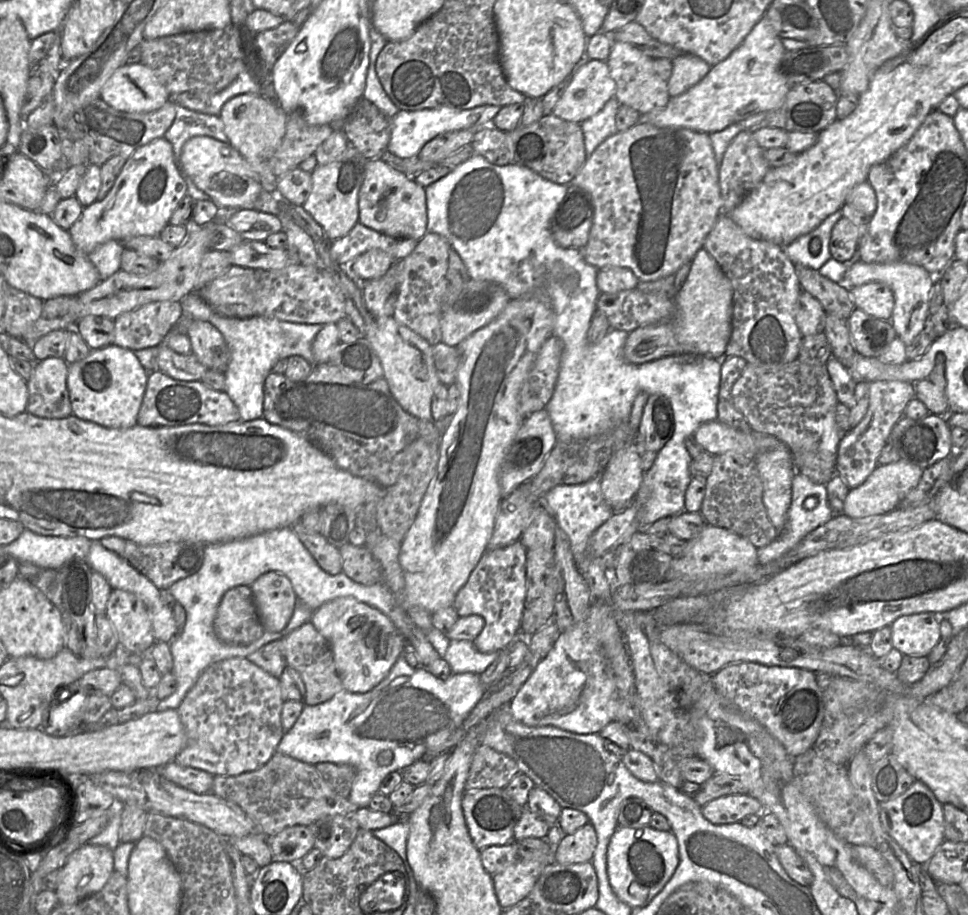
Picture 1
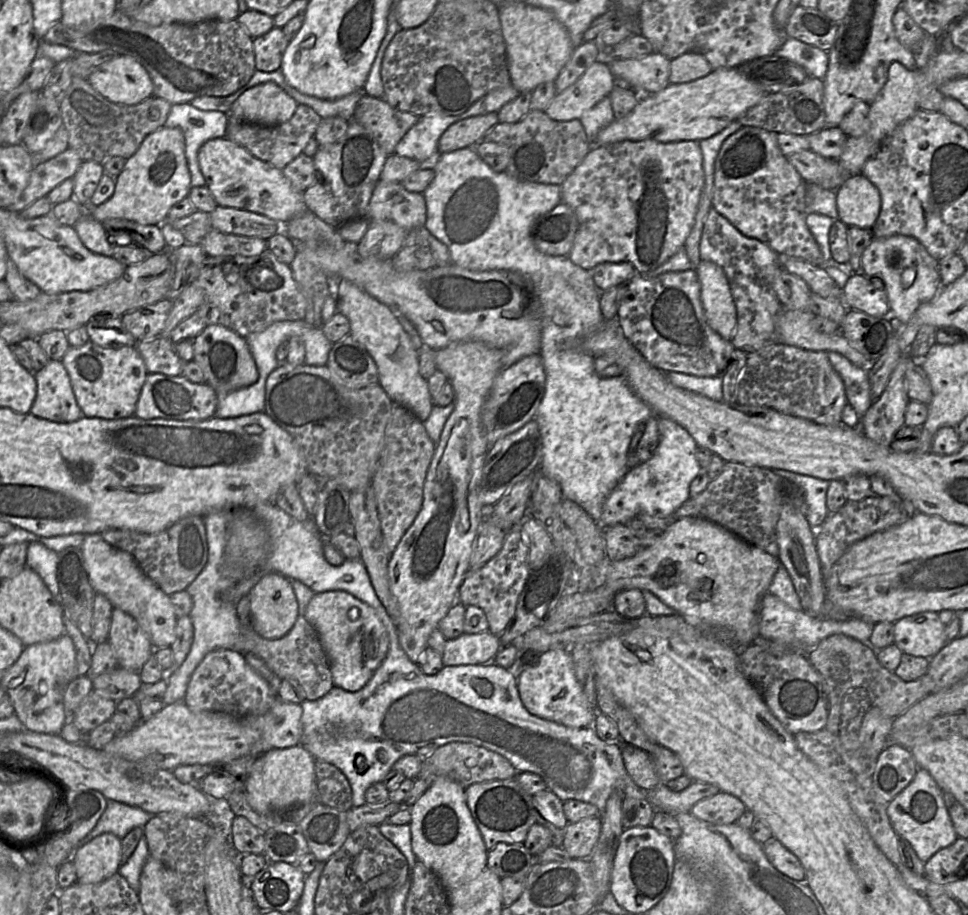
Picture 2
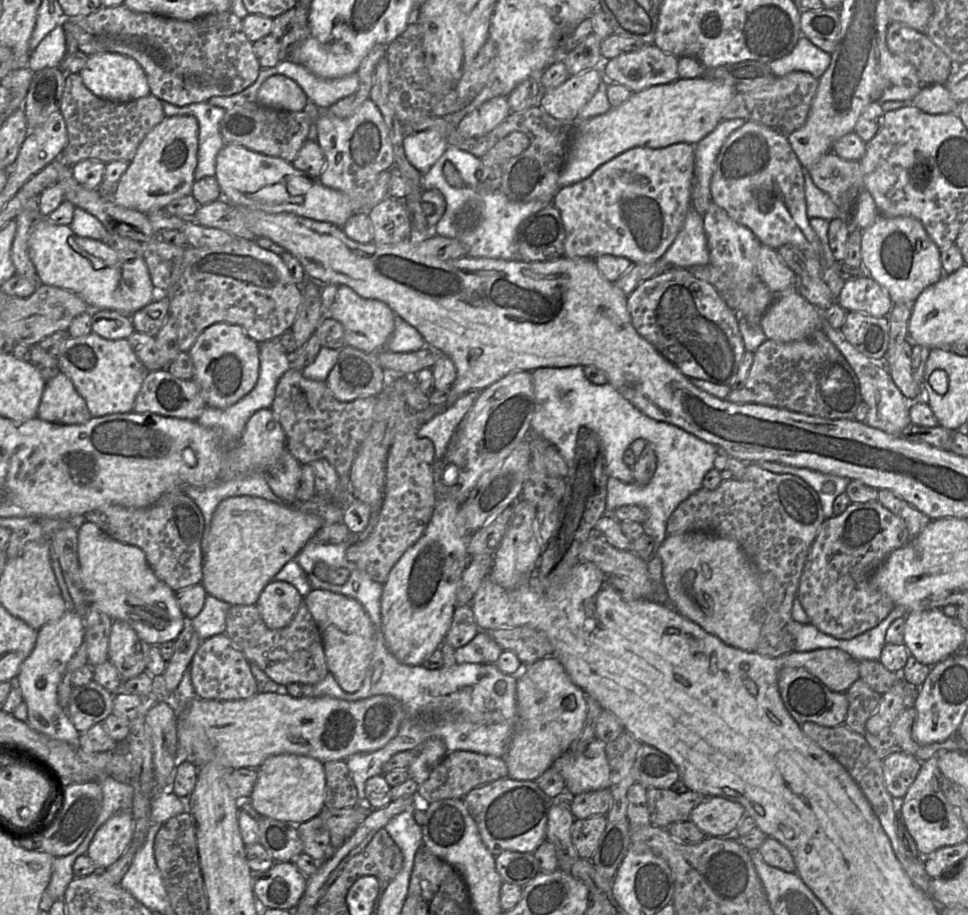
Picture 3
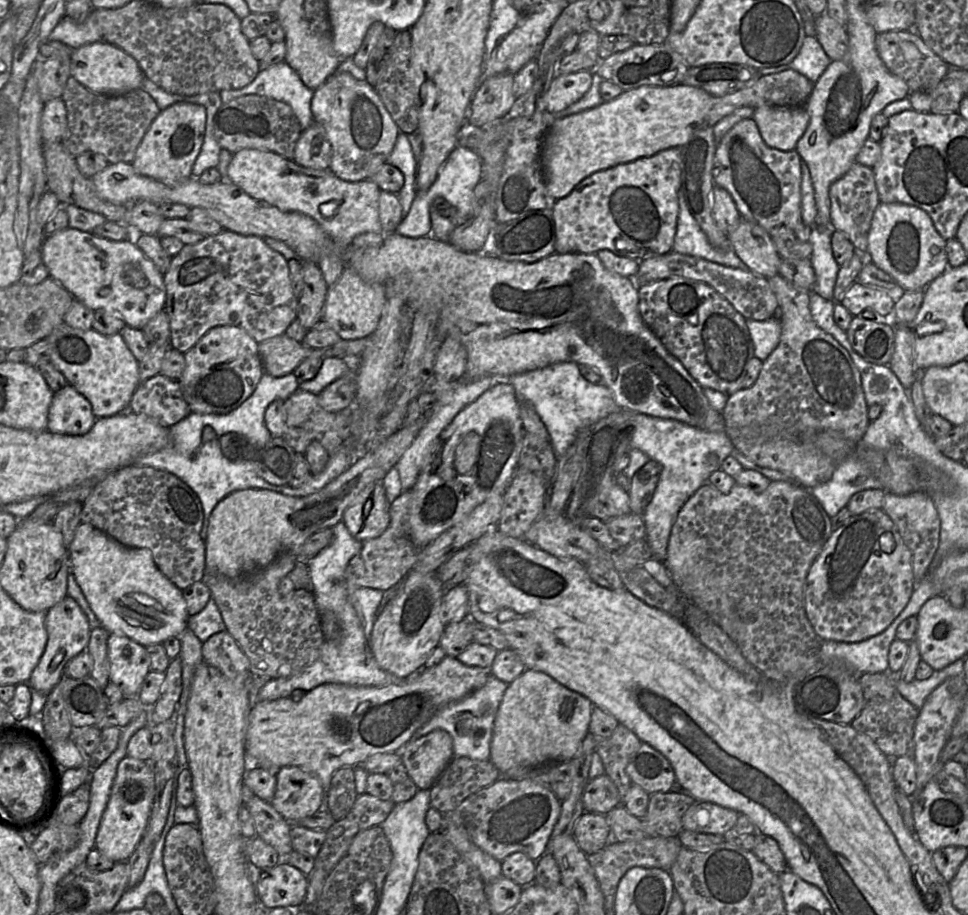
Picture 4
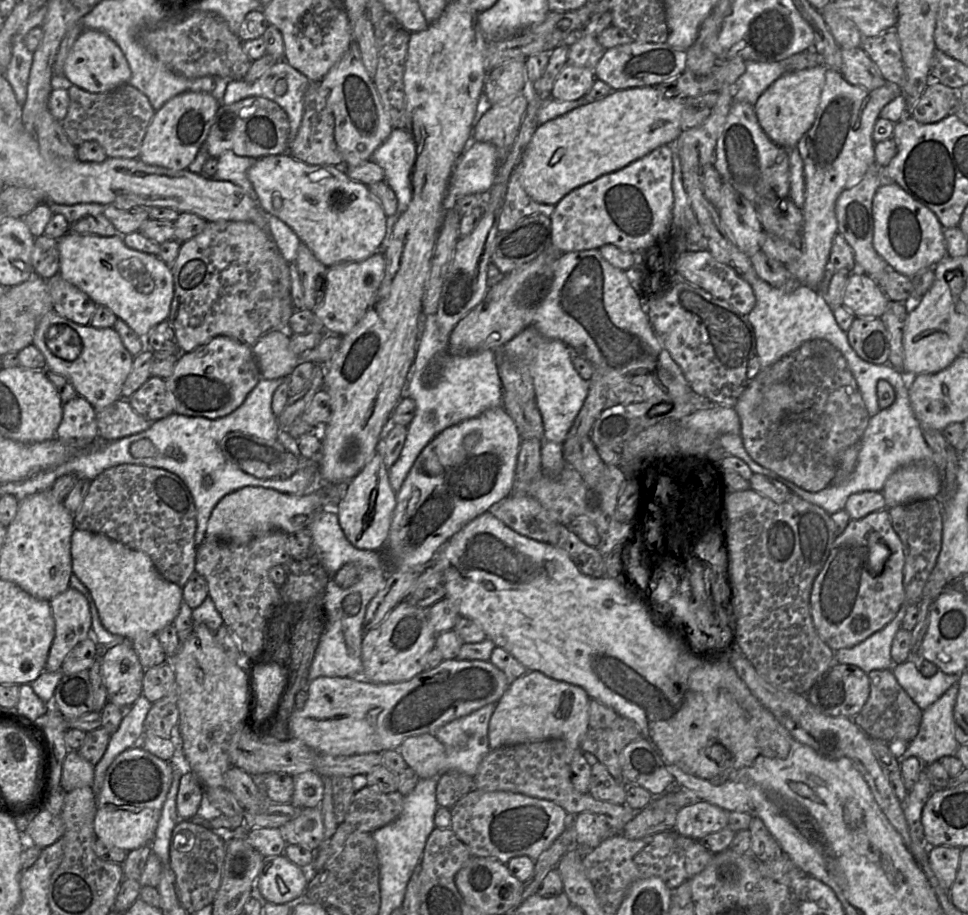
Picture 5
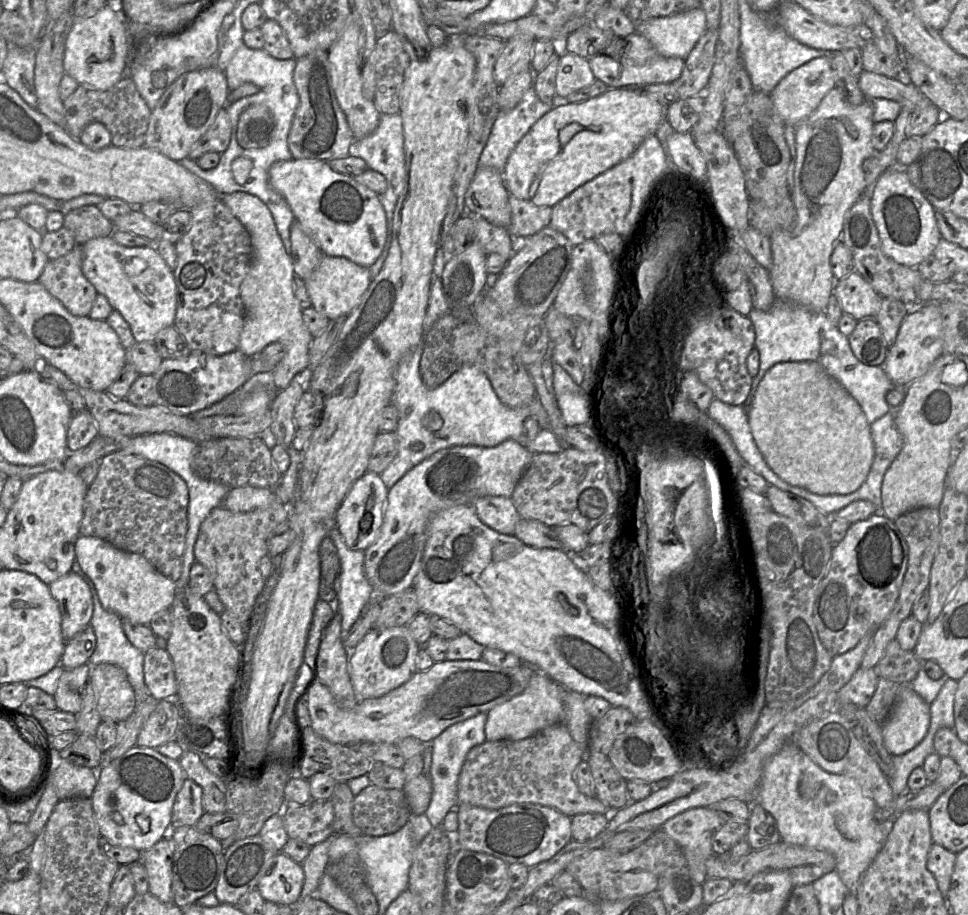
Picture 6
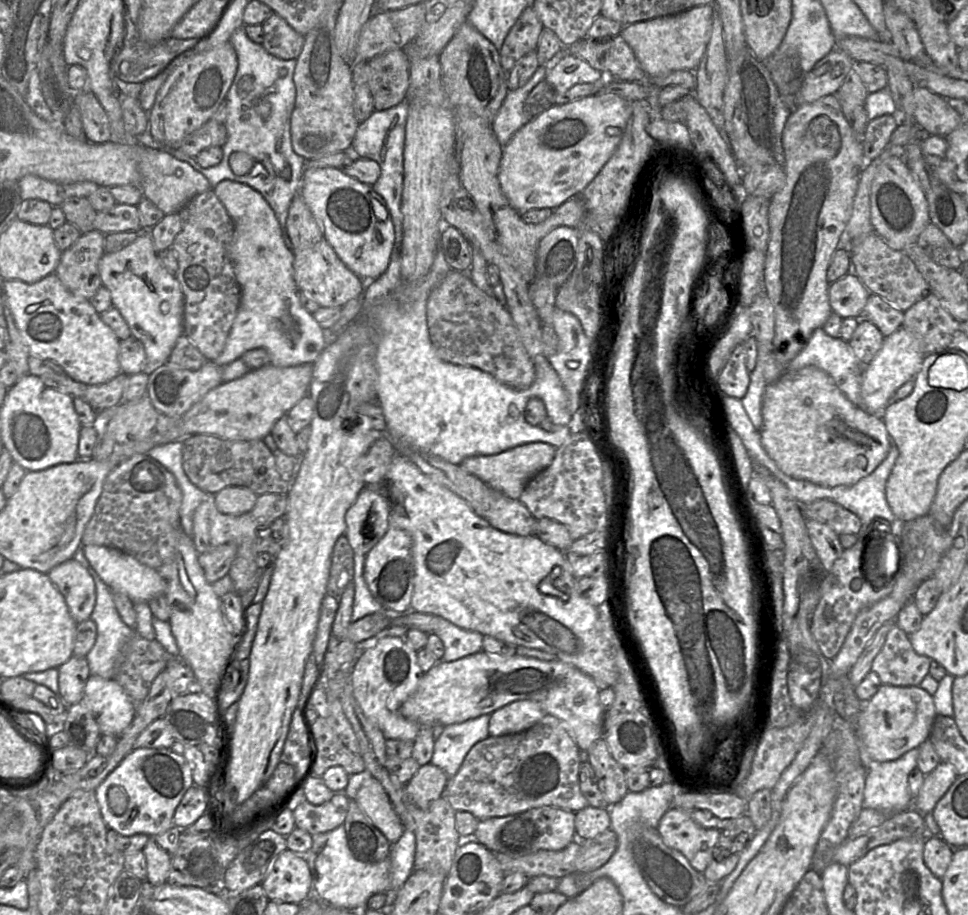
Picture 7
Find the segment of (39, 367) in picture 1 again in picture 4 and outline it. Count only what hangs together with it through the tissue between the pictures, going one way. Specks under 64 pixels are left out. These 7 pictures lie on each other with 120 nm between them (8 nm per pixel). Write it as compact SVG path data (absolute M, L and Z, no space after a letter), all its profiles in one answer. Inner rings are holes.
M68 384L54 392L47 430L63 435L84 435L91 430L96 419L90 402Z

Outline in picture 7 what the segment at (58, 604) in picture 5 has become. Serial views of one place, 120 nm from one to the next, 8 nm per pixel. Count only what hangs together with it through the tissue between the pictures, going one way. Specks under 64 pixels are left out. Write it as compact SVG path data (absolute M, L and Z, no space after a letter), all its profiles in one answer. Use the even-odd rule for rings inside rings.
M73 557L53 567L48 577L65 598L75 622L89 619L95 607L96 587L88 570Z

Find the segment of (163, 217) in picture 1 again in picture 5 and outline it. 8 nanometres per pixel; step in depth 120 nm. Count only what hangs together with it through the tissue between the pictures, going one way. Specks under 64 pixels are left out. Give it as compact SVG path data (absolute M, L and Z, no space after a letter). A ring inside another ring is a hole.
M183 92L169 99L155 111L146 129L138 159L151 166L188 169L207 137L219 106L213 96L203 92Z

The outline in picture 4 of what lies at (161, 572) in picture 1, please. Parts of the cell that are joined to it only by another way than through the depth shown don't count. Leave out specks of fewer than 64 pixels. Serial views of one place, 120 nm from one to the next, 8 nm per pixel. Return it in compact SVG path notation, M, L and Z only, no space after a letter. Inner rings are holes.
M123 467L99 480L82 504L81 522L91 524L125 546L149 549L159 570L179 589L202 580L205 568L205 543L200 538L203 509L194 491L175 475L153 467Z

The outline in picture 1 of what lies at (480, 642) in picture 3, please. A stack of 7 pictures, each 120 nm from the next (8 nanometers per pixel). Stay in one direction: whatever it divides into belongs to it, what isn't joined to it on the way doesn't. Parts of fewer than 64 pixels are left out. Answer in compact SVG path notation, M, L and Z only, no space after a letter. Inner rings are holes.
M451 640L444 659L449 664L452 673L480 674L495 661L504 650L489 653L480 652L470 640Z

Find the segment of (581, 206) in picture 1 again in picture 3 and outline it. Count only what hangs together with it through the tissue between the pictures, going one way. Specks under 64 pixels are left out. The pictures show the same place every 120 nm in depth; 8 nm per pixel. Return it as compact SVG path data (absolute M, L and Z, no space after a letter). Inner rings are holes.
M550 205L519 225L516 259L522 262L548 262L565 257L565 238L560 211Z

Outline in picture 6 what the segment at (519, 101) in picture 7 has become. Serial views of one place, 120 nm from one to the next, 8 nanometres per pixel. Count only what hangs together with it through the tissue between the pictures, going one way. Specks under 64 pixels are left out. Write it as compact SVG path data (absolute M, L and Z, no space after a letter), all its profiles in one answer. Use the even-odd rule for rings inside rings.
M531 85L514 109L498 114L479 157L479 166L503 172L510 154L520 140L552 108L553 104L544 103L537 97Z

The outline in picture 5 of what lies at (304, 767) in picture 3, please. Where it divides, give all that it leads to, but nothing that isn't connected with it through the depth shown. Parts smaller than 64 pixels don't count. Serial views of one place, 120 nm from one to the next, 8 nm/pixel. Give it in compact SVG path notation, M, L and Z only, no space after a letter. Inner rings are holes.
M306 771L293 776L293 779L294 792L290 803L301 809L320 806L324 794L323 777Z

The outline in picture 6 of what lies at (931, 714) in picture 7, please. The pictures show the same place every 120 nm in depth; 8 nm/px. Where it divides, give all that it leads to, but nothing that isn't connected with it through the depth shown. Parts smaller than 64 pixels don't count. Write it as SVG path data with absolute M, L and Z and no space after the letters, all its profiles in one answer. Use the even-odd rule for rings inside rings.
M902 686L891 714L882 724L884 746L891 756L903 755L922 741L930 725L930 705L910 686Z

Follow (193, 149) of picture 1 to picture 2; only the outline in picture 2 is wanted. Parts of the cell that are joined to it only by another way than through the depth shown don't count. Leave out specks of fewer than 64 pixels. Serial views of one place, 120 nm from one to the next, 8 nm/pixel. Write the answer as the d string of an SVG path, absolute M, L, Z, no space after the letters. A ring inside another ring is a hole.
M225 137L210 139L200 147L198 165L219 206L259 213L283 224L308 211L304 192L296 191L282 170L254 157Z

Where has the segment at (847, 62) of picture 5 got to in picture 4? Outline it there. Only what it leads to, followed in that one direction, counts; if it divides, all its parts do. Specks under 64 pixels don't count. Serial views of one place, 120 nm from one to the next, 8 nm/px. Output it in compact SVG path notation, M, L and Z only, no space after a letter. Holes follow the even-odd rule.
M826 12L816 15L815 38L831 61L843 60L849 52L846 28Z

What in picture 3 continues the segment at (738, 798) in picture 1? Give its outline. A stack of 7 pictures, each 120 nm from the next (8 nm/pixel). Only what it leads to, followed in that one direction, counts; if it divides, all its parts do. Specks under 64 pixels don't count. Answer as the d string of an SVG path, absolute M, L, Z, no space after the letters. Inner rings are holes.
M711 796L692 809L689 821L707 837L723 837L733 834L745 815L740 803Z

